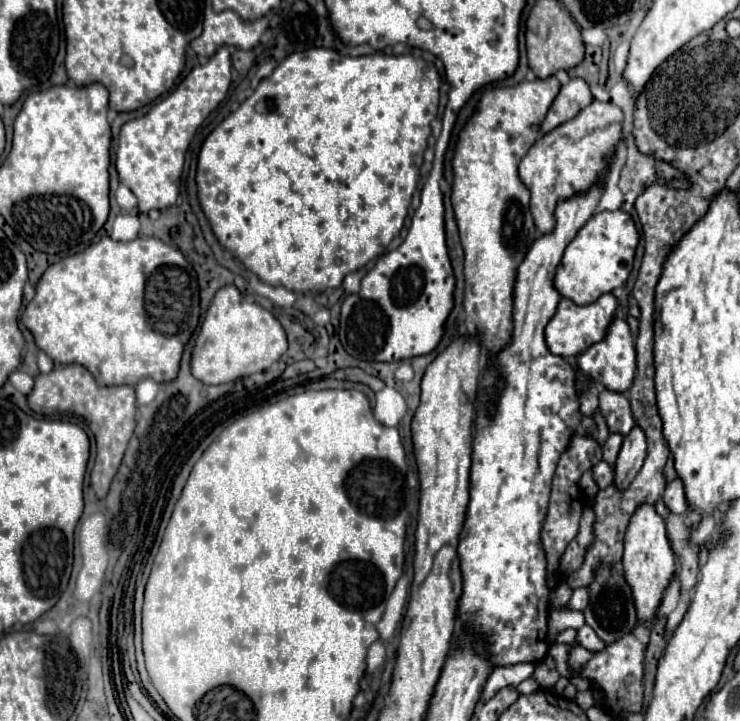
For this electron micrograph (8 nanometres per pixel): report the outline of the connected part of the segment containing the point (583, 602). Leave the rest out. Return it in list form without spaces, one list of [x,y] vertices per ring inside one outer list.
[[[580,587],[580,589],[576,589],[576,591],[572,593],[572,597],[570,597],[570,601],[568,601],[568,607],[574,609],[574,611],[582,611],[586,605],[588,605],[588,589]]]

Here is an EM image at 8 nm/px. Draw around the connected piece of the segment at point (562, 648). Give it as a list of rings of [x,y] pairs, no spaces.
[[[556,643],[554,647],[550,647],[550,657],[554,659],[558,673],[564,675],[564,677],[572,677],[572,671],[570,671],[570,667],[566,665],[566,661],[568,661],[568,651],[570,651],[570,645],[564,645],[564,643]]]

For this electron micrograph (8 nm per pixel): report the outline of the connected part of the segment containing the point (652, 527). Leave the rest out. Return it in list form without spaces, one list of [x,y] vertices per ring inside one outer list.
[[[650,503],[638,505],[634,515],[630,517],[630,523],[628,523],[628,529],[624,535],[622,565],[624,565],[626,581],[630,583],[632,595],[636,601],[638,621],[654,619],[660,599],[662,599],[662,591],[668,587],[668,581],[672,579],[672,575],[676,571],[676,557],[674,557],[674,551],[672,551],[672,545],[670,545],[670,539],[666,533],[666,523],[656,513],[654,505],[650,505]]]

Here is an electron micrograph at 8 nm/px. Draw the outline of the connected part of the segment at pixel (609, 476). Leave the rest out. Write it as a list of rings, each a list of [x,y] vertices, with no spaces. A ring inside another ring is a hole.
[[[600,461],[592,471],[594,471],[594,481],[596,481],[598,489],[606,489],[608,485],[612,485],[614,471],[610,469],[610,465],[606,465],[606,461]]]

